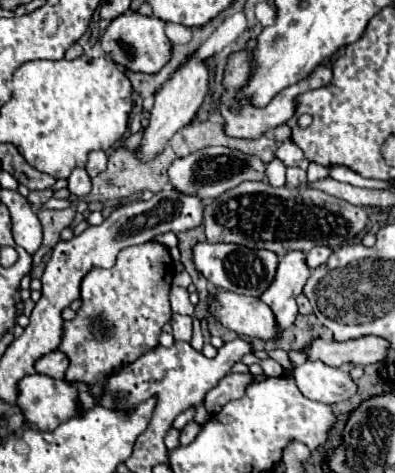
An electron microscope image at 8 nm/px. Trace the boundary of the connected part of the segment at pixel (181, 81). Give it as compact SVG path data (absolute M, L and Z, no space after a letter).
M189 56L189 60L171 76L169 82L165 82L165 86L155 94L155 106L151 110L149 116L149 126L143 134L143 144L139 148L139 156L141 160L149 162L153 160L167 144L167 140L185 124L189 124L189 120L195 118L199 106L203 104L205 96L209 90L209 70L205 66L205 60Z

